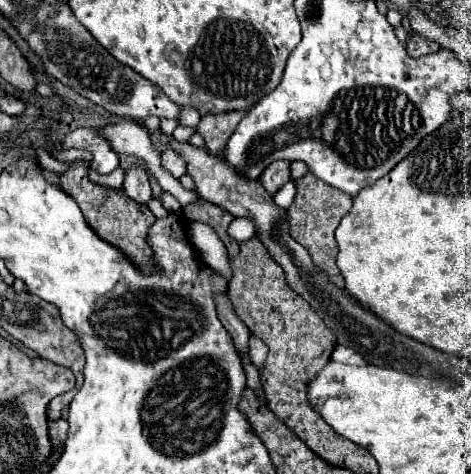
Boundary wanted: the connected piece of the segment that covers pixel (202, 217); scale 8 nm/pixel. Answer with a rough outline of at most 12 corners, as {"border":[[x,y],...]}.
{"border":[[198,199],[182,213],[190,221],[202,221],[214,227],[218,237],[234,257],[238,241],[228,237],[228,215],[220,205]]}

